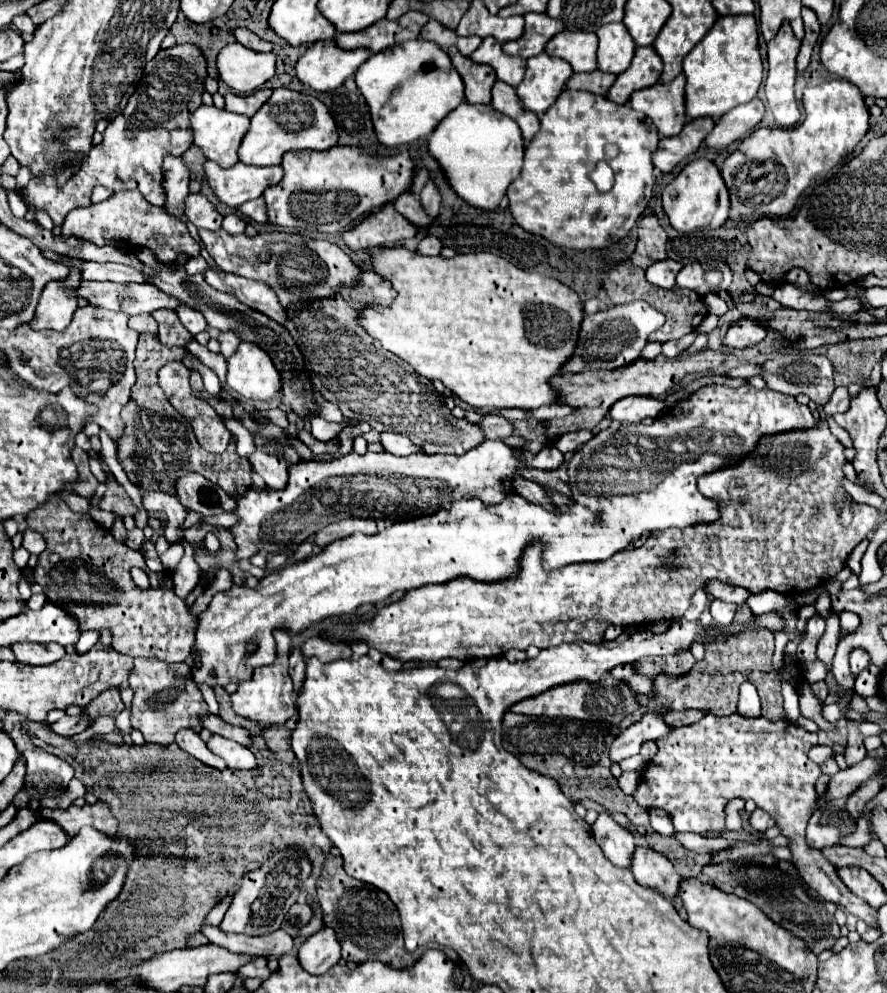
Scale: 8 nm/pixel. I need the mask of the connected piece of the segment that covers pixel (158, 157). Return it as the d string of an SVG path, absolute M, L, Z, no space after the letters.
M176 44L168 50L160 50L148 64L138 84L138 90L130 96L130 102L122 116L114 118L104 132L104 142L92 146L82 170L58 190L54 178L46 182L34 182L26 186L26 202L38 210L50 214L56 226L60 226L66 214L74 208L88 206L92 188L102 184L112 192L140 190L144 198L154 206L164 206L164 174L162 160L166 154L184 154L192 146L190 114L202 106L202 92L206 80L206 58L196 44Z

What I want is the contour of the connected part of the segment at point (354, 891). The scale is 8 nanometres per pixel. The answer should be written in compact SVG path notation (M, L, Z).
M328 856L328 860L324 862L324 872L318 882L318 902L324 910L324 926L336 930L336 938L342 946L342 958L352 962L380 960L398 970L412 966L416 960L404 950L400 916L396 906L382 890L346 876L340 858Z

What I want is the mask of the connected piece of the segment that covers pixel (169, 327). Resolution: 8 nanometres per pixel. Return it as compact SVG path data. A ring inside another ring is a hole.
M156 310L152 316L158 322L158 340L166 346L186 346L192 334L180 324L180 318L174 310Z

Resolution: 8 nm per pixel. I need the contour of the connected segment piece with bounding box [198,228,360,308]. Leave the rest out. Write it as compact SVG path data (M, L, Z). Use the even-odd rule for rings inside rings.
M202 228L198 230L198 236L202 238L208 254L222 270L234 272L250 280L268 282L284 308L292 302L306 302L330 296L340 284L354 284L358 280L356 276L360 268L352 264L350 258L328 240L284 232L266 232L256 236L228 234L224 228L216 232Z

